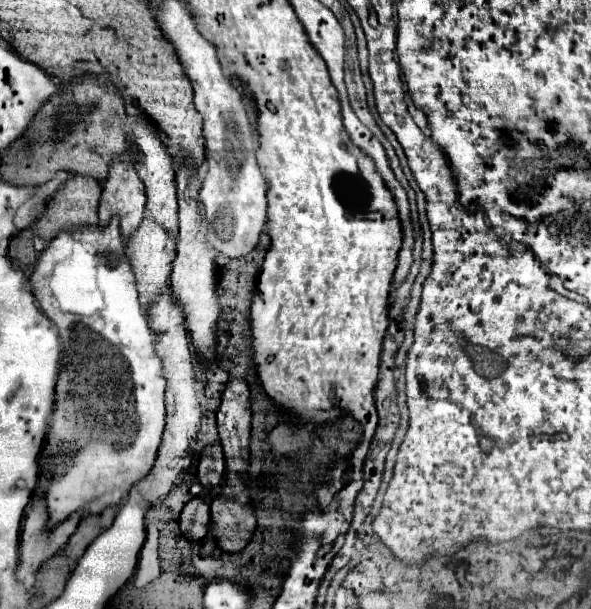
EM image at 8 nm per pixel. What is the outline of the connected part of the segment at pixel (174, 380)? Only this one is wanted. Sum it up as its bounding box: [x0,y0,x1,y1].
[136,286,200,504]

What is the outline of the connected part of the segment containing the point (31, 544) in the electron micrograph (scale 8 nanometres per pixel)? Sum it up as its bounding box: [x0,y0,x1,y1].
[18,496,82,576]

